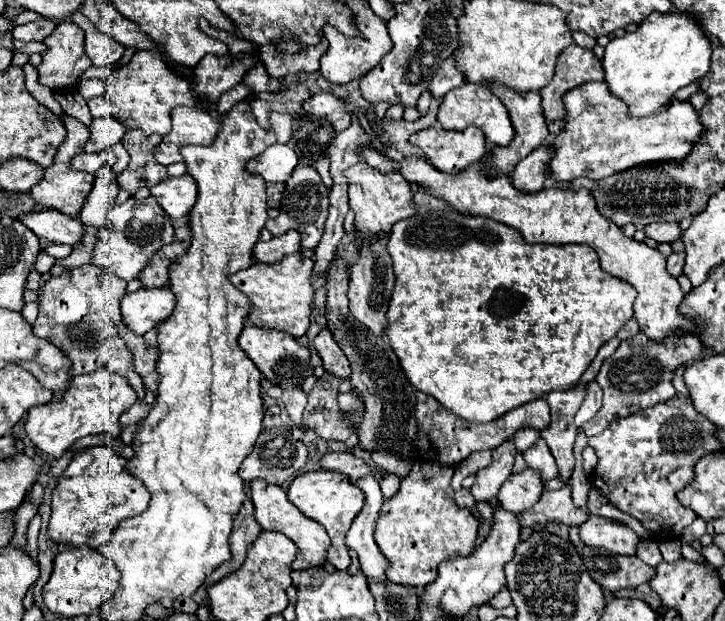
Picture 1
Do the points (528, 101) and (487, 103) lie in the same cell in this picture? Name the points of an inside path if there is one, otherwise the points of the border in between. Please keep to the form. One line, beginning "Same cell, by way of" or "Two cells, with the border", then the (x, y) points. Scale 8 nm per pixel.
Two cells, with the border (488, 85), (489, 91), (492, 91), (494, 96), (497, 96), (498, 100), (508, 109), (512, 126), (514, 126), (516, 131), (514, 139), (510, 142)

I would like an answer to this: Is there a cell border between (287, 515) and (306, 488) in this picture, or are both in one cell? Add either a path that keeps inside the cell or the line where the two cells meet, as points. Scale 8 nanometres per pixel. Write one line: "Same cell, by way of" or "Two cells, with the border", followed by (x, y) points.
Two cells, with the border (287, 491), (288, 500), (304, 516), (315, 520), (326, 529), (331, 540), (327, 560)

